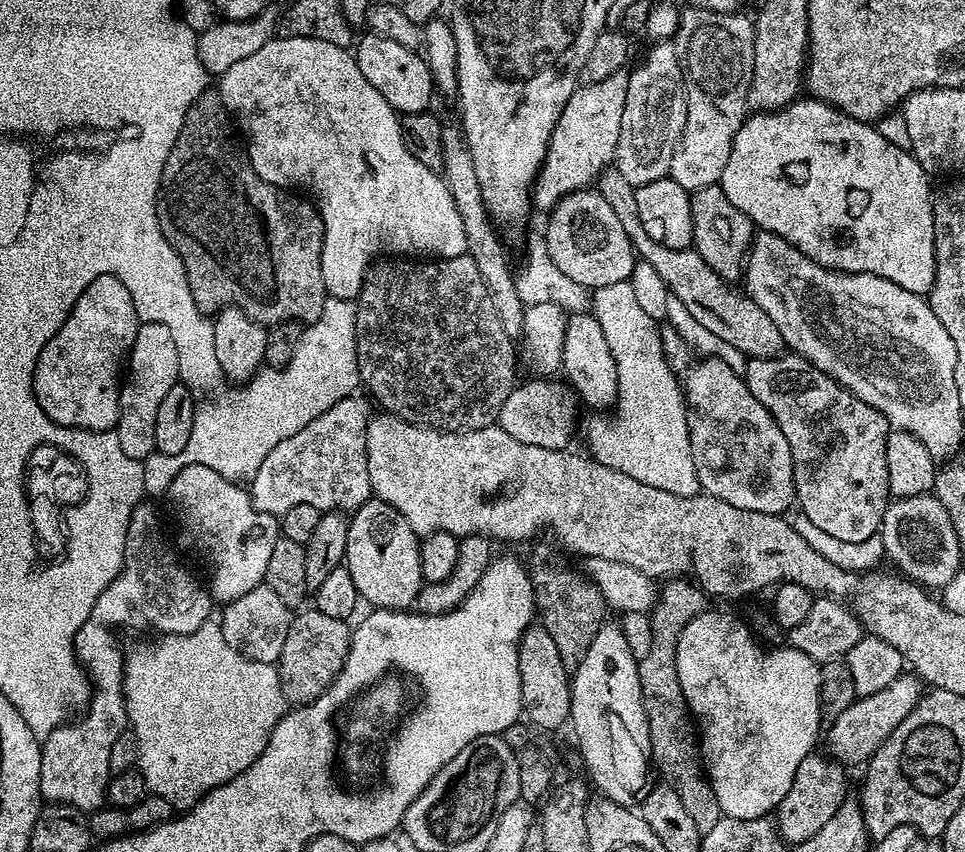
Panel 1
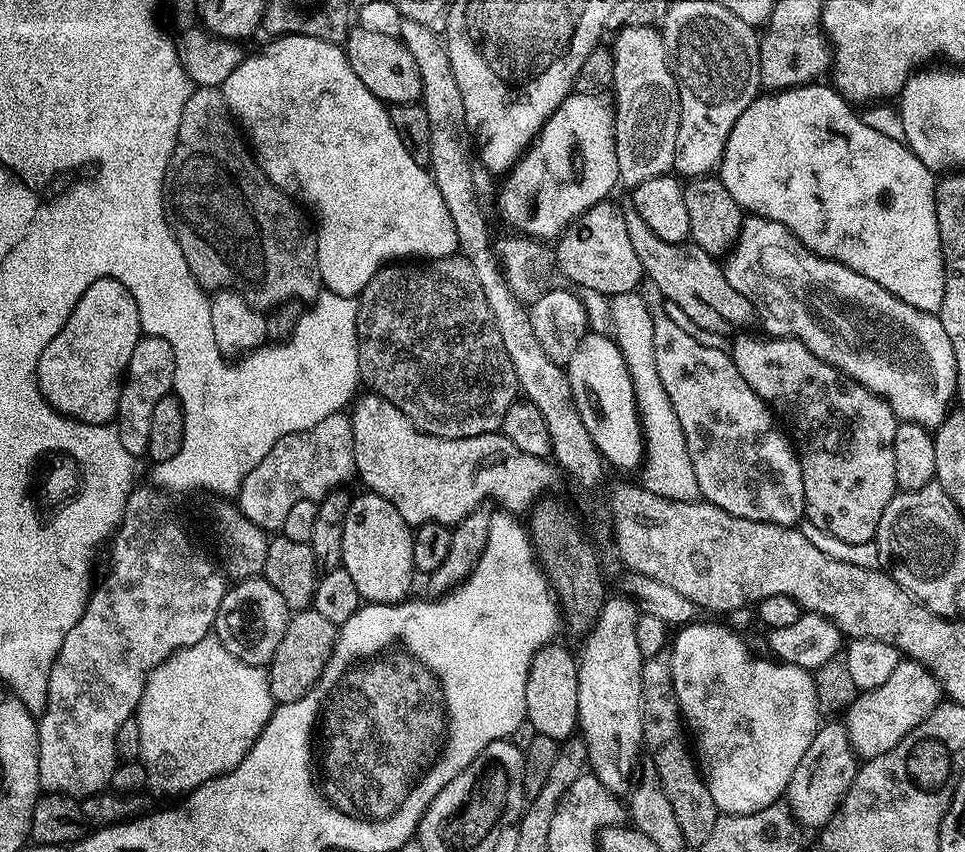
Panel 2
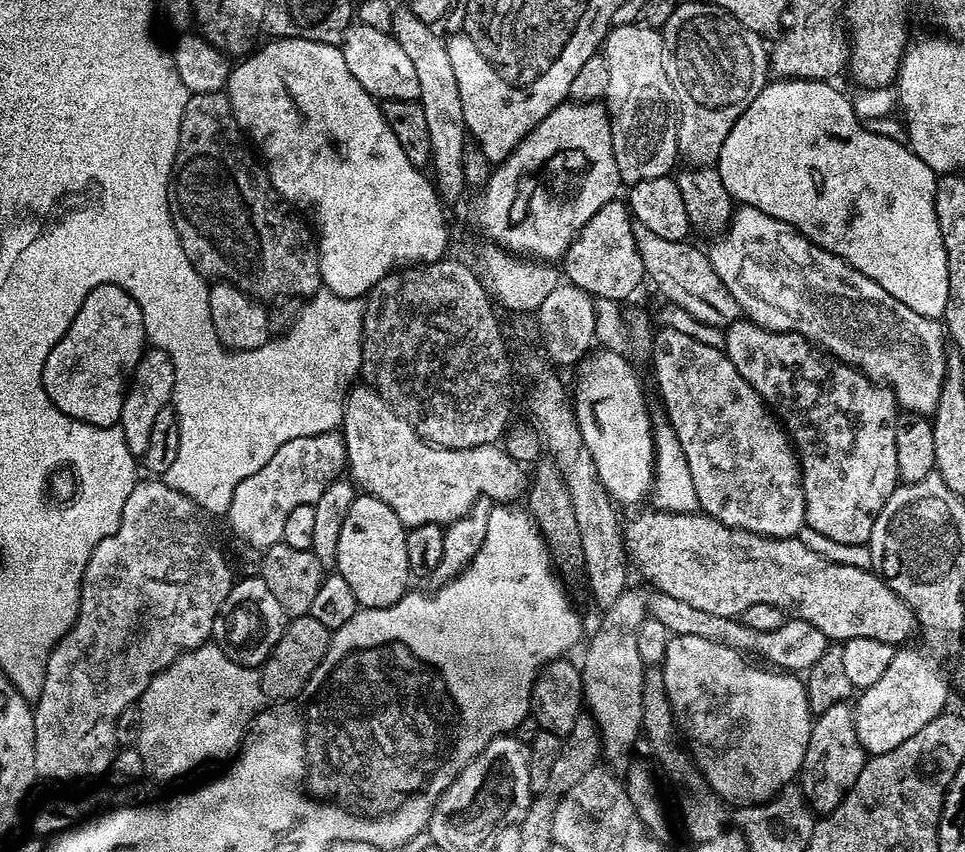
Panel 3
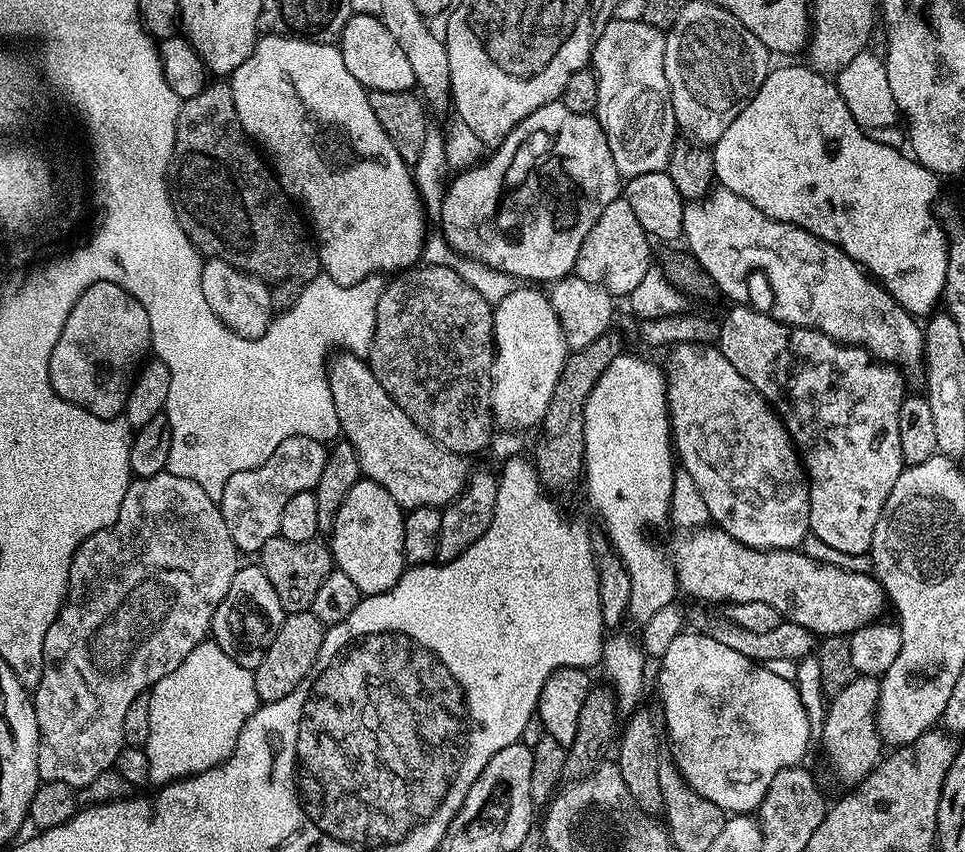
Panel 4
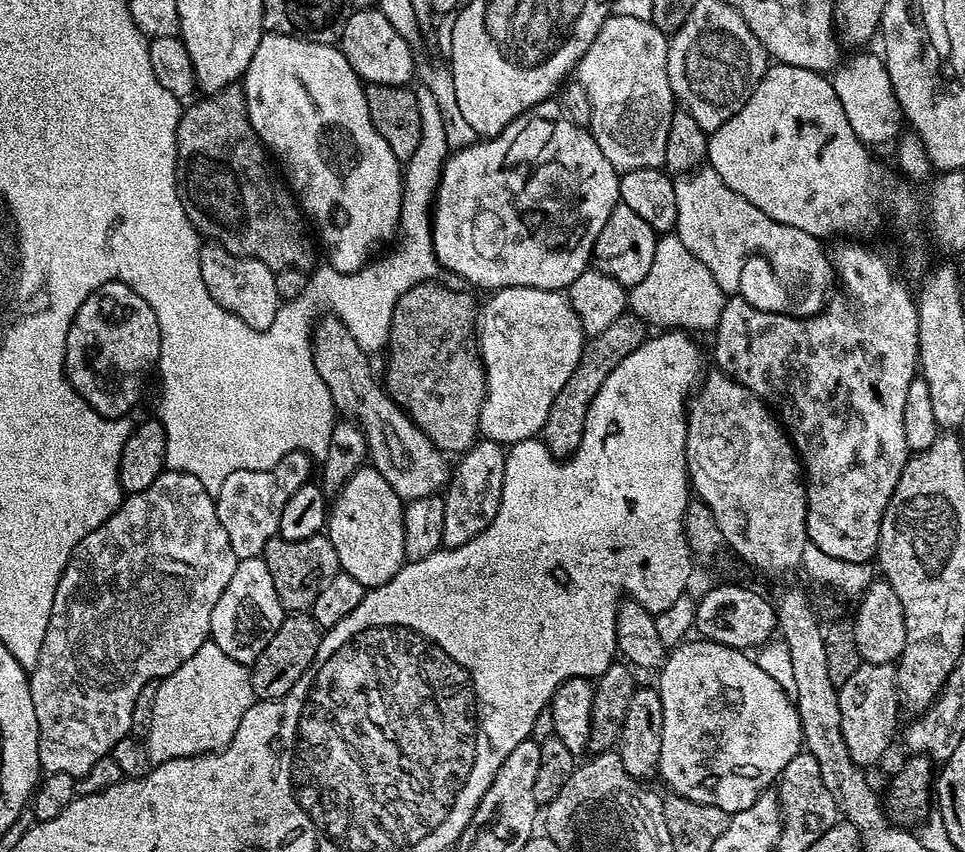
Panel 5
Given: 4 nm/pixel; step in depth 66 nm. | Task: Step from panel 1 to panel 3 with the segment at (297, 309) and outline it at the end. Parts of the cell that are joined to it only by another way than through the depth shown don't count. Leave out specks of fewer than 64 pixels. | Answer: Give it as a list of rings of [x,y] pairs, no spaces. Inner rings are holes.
[[[223,91],[206,94],[193,92],[189,95],[180,123],[180,145],[172,167],[168,209],[178,230],[178,238],[201,277],[213,276],[213,281],[235,284],[253,298],[311,298],[321,291],[317,237],[311,227],[308,229],[304,225],[303,218],[299,216],[301,213],[281,198],[278,190],[274,190],[265,165],[246,143],[246,137],[240,131],[228,97]]]

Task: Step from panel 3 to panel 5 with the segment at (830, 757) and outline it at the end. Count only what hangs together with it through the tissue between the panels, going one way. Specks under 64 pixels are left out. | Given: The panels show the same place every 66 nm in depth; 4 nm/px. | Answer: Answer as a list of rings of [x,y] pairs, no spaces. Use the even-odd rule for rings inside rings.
[[[863,662],[858,666],[858,670],[854,670],[854,675],[838,689],[838,710],[841,714],[841,732],[842,738],[845,739],[846,750],[850,752],[850,758],[856,764],[861,766],[869,766],[868,764],[876,764],[888,752],[888,747],[892,744],[892,735],[896,732],[896,700],[898,704],[898,689],[896,686],[896,664],[865,664]]]

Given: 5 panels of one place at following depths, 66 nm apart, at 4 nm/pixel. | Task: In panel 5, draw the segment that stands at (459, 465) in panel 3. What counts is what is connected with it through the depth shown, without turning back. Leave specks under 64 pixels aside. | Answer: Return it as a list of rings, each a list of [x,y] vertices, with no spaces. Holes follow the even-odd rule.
[[[324,314],[317,319],[312,329],[312,357],[322,382],[326,382],[326,390],[330,390],[330,398],[337,413],[343,414],[349,420],[355,420],[366,434],[368,460],[371,467],[376,468],[378,474],[386,478],[386,482],[390,482],[390,490],[394,490],[394,494],[398,494],[405,502],[437,495],[450,479],[450,464],[444,461],[447,460],[445,453],[437,449],[430,437],[392,400],[385,385],[380,380],[376,381],[376,376],[368,365],[369,353],[358,346],[354,334],[350,334],[347,326],[336,316]]]

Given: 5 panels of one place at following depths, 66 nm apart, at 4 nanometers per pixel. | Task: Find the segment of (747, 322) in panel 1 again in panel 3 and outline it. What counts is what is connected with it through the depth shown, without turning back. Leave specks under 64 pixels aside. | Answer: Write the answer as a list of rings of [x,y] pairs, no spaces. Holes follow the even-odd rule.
[[[635,223],[634,238],[635,245],[638,246],[638,252],[642,257],[642,264],[645,277],[656,286],[657,290],[669,300],[676,308],[681,308],[688,316],[693,316],[700,324],[705,324],[708,328],[720,328],[726,330],[736,320],[741,319],[740,312],[741,301],[730,290],[726,290],[726,282],[714,274],[714,266],[710,262],[707,251],[703,247],[695,248],[692,242],[685,243],[683,240],[670,240],[659,238],[658,234],[651,233],[646,227]]]

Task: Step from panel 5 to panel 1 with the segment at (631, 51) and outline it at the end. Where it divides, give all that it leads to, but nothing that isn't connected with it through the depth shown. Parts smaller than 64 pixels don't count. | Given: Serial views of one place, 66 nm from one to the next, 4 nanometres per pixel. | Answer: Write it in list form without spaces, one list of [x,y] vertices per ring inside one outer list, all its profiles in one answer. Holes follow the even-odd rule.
[[[656,42],[644,56],[644,61],[628,72],[626,110],[622,110],[622,130],[618,130],[618,146],[614,168],[627,182],[635,186],[663,180],[670,170],[676,143],[686,126],[684,75],[675,43]]]

